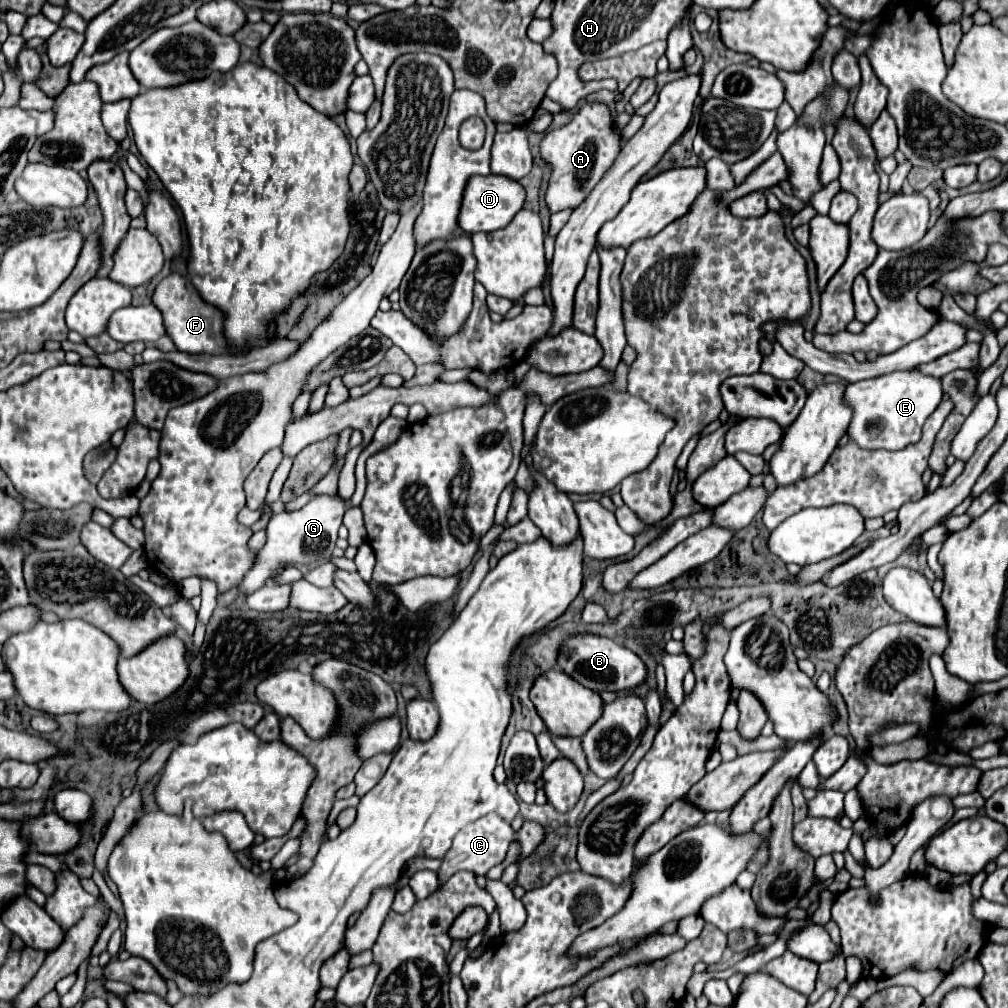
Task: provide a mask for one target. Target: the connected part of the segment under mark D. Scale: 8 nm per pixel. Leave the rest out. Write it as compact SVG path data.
M472 176L468 180L458 224L464 232L474 234L474 232L494 232L500 228L506 228L510 220L524 208L526 202L526 190L520 182L510 180L508 176Z

